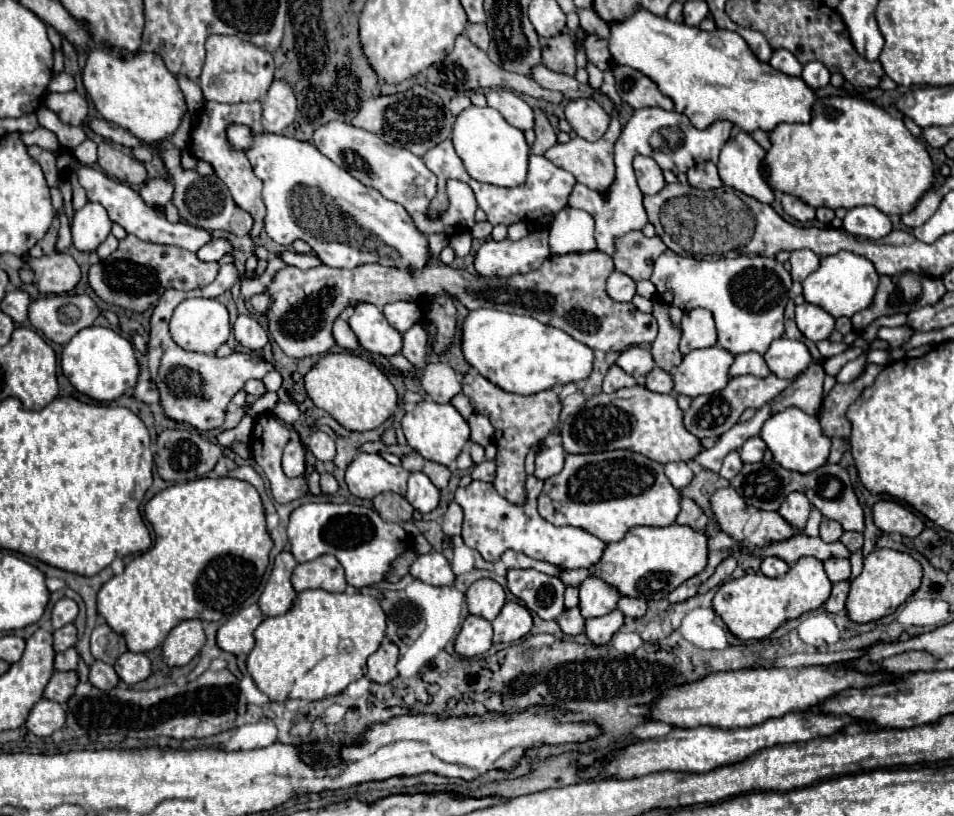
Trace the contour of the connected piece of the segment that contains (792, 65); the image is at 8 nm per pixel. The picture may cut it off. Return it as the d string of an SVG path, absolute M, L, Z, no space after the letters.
M775 50L769 64L789 76L799 76L803 72L803 64L789 50Z

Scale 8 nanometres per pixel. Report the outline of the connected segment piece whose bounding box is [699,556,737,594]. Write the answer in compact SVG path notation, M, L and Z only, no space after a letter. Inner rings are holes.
M727 556L727 558L717 566L715 574L713 574L707 582L703 582L703 584L701 584L699 592L701 592L701 594L705 594L705 592L709 592L711 588L715 588L715 586L719 586L721 582L725 582L725 580L731 576L731 572L735 570L735 566L737 566L737 558L735 558L735 556Z

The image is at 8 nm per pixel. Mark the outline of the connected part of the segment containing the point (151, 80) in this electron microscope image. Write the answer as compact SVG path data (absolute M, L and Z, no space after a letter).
M91 48L83 70L83 84L97 112L105 120L127 128L147 146L169 140L181 126L187 112L185 96L177 84L177 78L169 74L157 54L137 52L131 58L123 58L105 48Z

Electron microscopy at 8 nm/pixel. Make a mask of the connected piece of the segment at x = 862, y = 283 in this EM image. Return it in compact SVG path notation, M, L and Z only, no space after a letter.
M841 250L833 256L825 256L821 260L819 270L815 270L813 274L809 274L809 278L805 278L803 296L807 302L821 306L833 318L841 318L841 316L851 318L855 312L869 306L869 302L875 296L877 284L879 284L879 274L877 274L873 262L869 262L867 258L863 258L859 254Z

